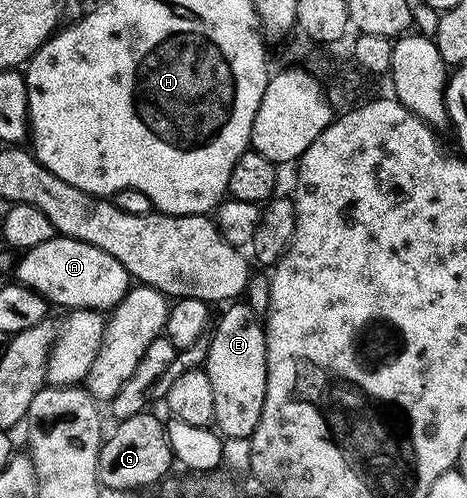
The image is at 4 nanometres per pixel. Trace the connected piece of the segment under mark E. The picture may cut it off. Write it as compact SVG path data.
M234 302L227 308L230 309L223 314L215 330L212 330L212 346L208 350L204 371L208 374L208 382L212 382L213 423L216 425L217 431L226 438L244 439L249 438L254 433L260 422L260 414L264 410L266 329L263 321L250 309L246 302Z

